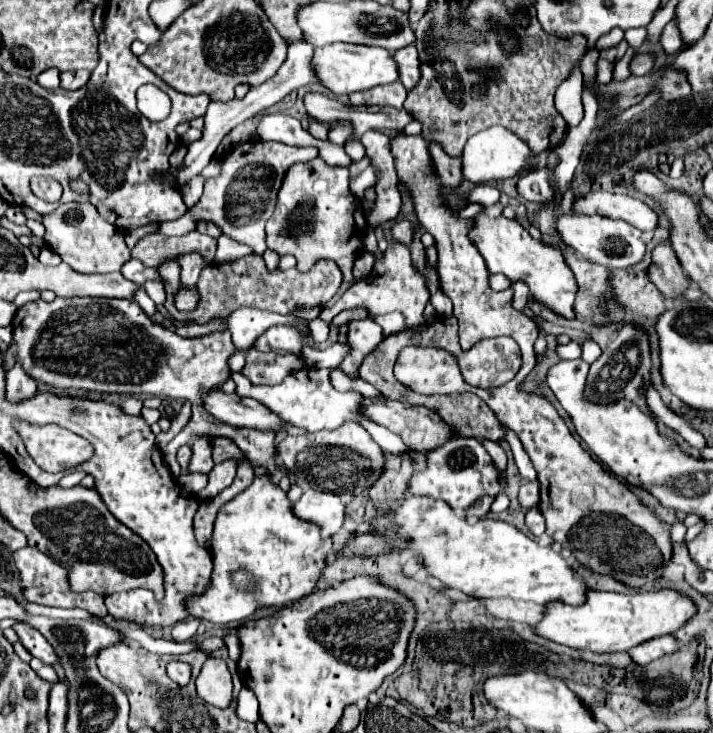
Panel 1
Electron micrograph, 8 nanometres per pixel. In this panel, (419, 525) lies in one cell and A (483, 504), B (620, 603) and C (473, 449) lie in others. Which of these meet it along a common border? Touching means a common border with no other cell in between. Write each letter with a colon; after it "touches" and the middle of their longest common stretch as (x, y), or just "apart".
A: touches (469, 522)
B: touches (570, 604)
C: touches (437, 498)

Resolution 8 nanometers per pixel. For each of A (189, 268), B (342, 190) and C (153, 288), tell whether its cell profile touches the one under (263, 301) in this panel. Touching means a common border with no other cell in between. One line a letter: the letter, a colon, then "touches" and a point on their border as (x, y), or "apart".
A: touches (179, 275)
B: touches (324, 258)
C: touches (165, 294)

